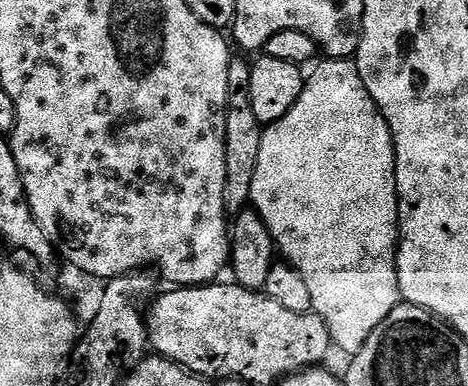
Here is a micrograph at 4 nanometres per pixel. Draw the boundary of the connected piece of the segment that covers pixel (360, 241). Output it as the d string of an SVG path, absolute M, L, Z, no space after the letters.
M324 58L323 64L315 72L306 76L301 97L297 97L297 103L281 121L270 124L264 130L261 137L261 154L257 156L257 173L253 173L253 185L251 186L250 206L263 218L269 233L273 237L278 254L294 269L301 273L301 281L311 294L311 305L314 314L319 315L325 321L325 325L331 334L331 342L346 353L360 351L369 341L369 333L393 313L393 309L399 306L401 296L399 293L399 278L397 277L397 265L395 264L395 252L399 249L399 198L397 197L397 173L395 172L395 146L389 125L385 117L377 109L373 97L369 97L369 89L365 89L365 81L359 76L358 62L351 59Z

